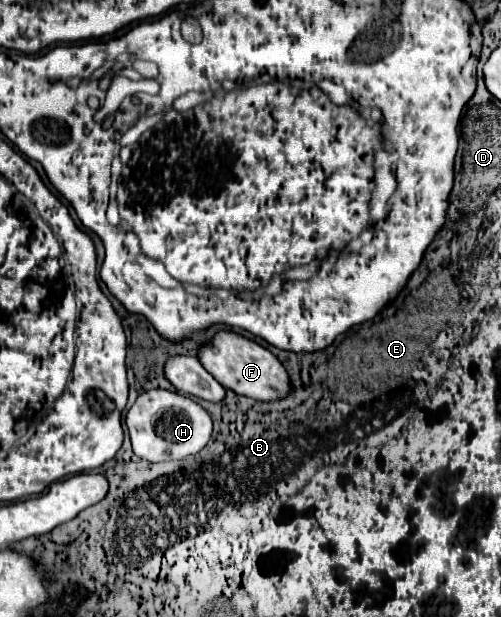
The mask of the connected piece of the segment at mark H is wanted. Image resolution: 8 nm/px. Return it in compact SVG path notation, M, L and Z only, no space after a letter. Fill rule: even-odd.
M151 389L137 397L127 413L127 429L133 443L133 453L145 461L177 461L199 453L211 439L213 421L209 413L191 397L183 397L165 389Z

